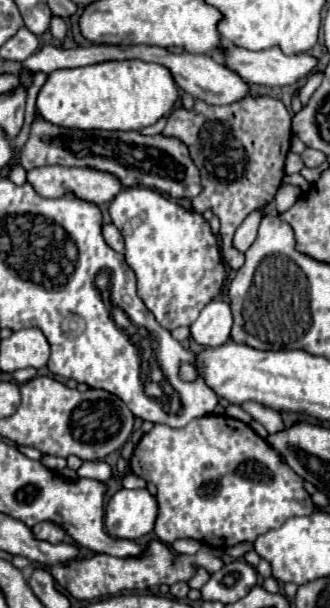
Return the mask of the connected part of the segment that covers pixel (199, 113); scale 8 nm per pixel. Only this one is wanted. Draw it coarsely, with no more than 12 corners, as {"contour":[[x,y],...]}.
{"contour":[[271,95],[169,113],[201,171],[193,211],[221,219],[233,271],[243,219],[285,175],[291,113]]}

